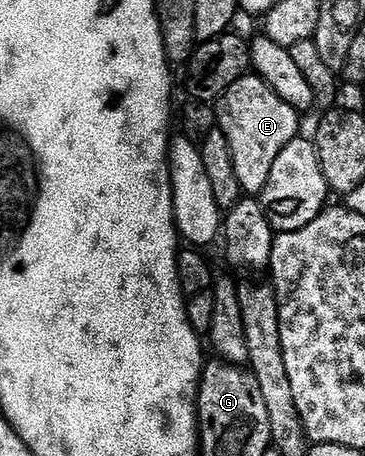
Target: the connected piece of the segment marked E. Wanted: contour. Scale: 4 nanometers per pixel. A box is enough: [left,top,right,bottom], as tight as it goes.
[215,74,300,198]

